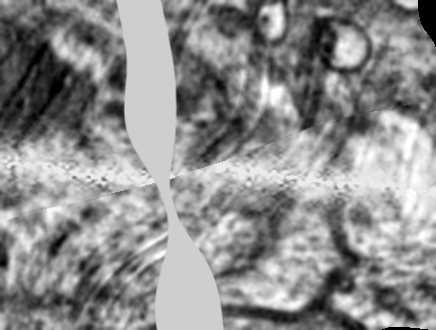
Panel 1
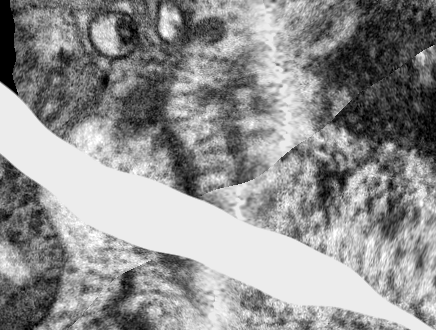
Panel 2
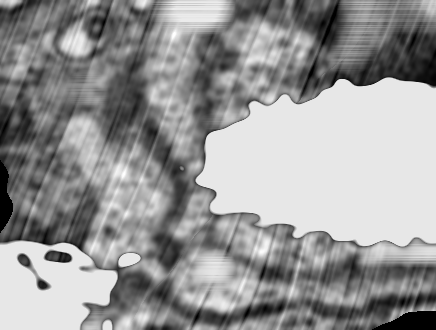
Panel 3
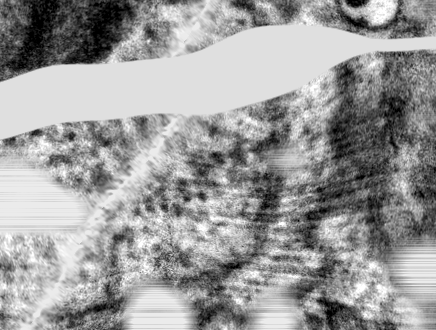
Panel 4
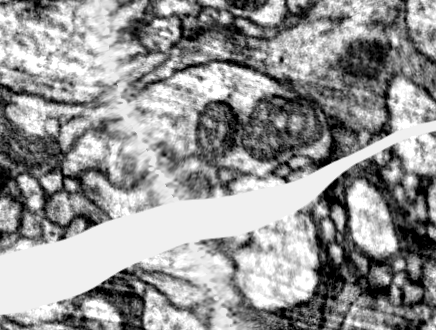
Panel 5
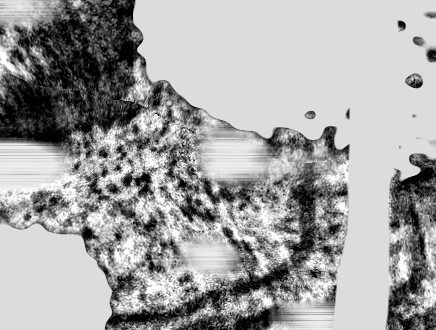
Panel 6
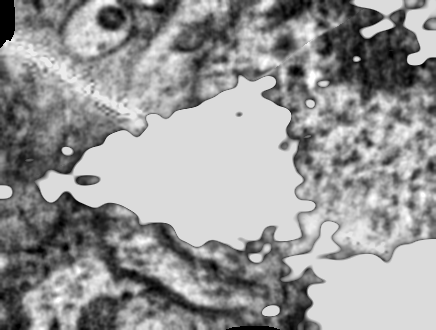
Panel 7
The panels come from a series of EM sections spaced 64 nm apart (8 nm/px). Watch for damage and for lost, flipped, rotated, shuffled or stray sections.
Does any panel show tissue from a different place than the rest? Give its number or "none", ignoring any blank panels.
5

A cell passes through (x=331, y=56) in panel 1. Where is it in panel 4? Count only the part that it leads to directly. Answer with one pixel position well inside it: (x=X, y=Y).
(x=370, y=0)

